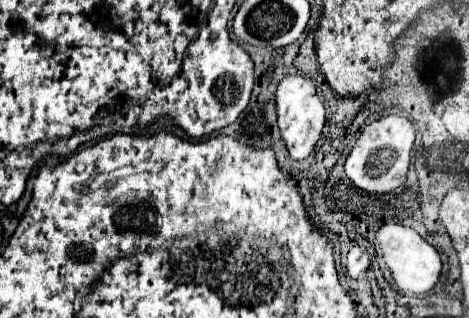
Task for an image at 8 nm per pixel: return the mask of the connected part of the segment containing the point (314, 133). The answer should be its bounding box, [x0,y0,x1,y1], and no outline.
[275,74,325,160]

